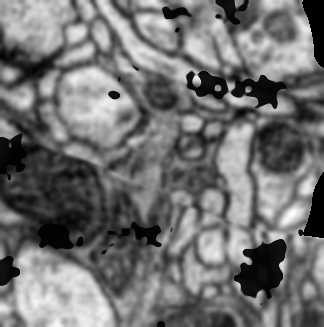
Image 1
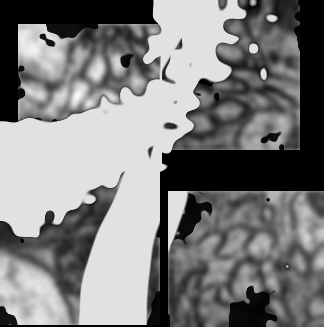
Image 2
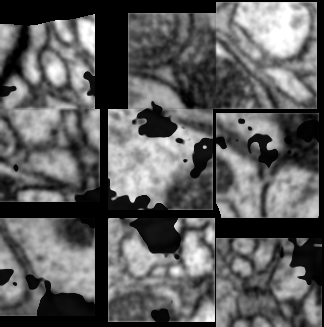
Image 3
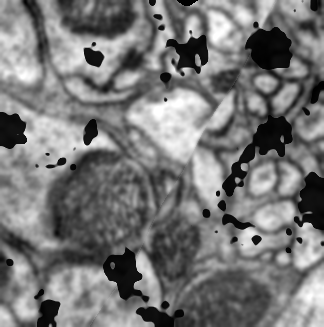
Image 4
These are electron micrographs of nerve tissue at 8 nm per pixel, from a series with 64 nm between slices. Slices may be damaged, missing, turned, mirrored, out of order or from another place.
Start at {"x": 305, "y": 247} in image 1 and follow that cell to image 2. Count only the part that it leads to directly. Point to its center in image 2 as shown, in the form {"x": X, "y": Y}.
{"x": 299, "y": 260}

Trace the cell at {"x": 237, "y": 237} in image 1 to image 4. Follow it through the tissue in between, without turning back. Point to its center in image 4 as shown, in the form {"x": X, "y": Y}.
{"x": 310, "y": 248}

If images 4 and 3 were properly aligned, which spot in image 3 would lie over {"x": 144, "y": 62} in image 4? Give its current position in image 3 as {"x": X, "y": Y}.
{"x": 24, "y": 70}

